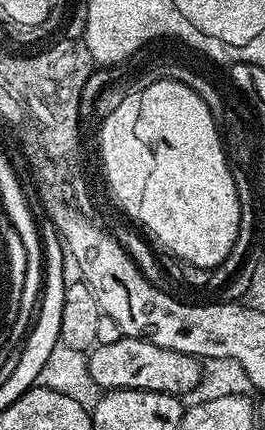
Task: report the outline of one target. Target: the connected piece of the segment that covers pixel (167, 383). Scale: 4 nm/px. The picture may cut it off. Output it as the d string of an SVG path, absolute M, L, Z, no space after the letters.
M123 336L118 342L107 346L97 345L88 354L90 378L98 390L142 389L156 393L189 395L200 383L203 365L198 358L189 353L171 351L167 347L155 347L155 343L138 337Z

